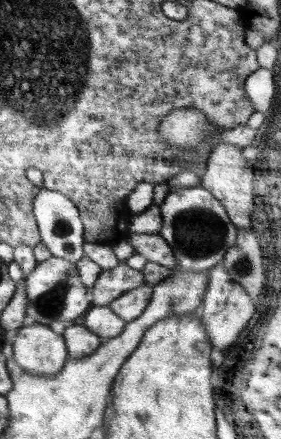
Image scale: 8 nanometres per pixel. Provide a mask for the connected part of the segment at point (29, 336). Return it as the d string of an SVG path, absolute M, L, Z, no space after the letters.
M38 323L30 326L22 326L10 336L14 351L14 360L18 366L32 374L56 374L69 359L65 338L61 334L50 329L49 325L41 325Z

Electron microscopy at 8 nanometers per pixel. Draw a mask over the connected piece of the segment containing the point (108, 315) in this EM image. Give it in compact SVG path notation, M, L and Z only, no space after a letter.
M109 305L91 306L84 315L86 316L84 318L85 327L97 334L103 343L118 336L127 323Z

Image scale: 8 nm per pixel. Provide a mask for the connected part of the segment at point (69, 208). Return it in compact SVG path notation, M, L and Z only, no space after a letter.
M41 189L33 200L33 214L39 228L41 243L48 248L52 256L65 258L67 261L77 263L82 257L85 242L83 220L78 208L61 192Z

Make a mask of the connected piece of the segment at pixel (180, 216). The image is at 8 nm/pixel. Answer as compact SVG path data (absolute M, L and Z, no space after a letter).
M202 185L195 187L177 188L171 190L159 206L162 226L159 235L173 248L174 256L178 261L177 270L182 271L208 271L212 266L217 265L226 254L226 251L234 246L237 239L237 227L227 216L224 206L219 200Z

